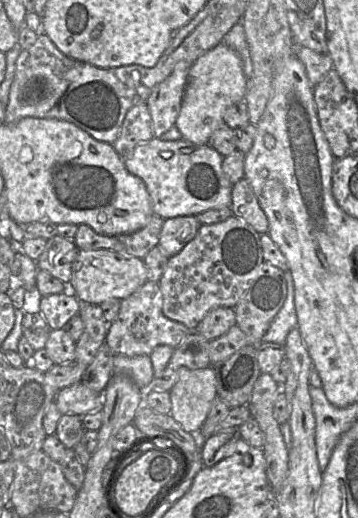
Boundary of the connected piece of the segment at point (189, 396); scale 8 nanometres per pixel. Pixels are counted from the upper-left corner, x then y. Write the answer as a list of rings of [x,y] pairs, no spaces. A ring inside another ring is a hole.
[[[213,365],[196,370],[180,367],[177,380],[169,393],[172,402],[171,416],[186,432],[197,434],[217,397],[217,379]]]

